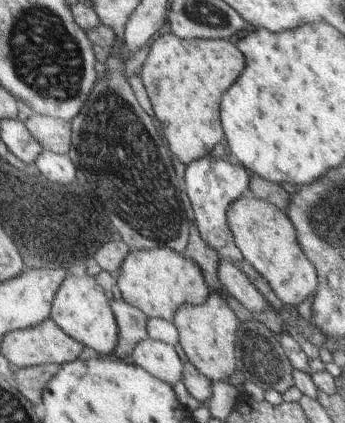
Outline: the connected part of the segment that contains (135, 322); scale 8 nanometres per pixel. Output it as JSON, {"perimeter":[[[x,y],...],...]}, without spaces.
{"perimeter":[[[124,299],[110,301],[116,324],[118,325],[118,342],[115,351],[111,354],[99,354],[96,350],[85,347],[78,359],[108,358],[108,360],[120,360],[132,355],[132,351],[138,342],[149,337],[147,333],[147,316],[138,310],[136,306],[130,306]]]}

